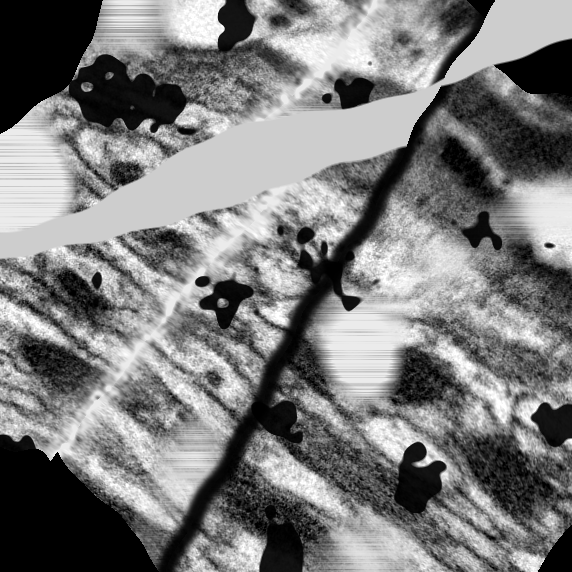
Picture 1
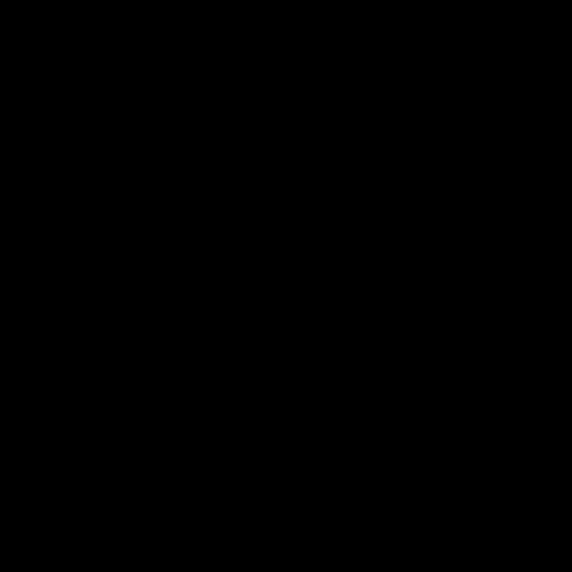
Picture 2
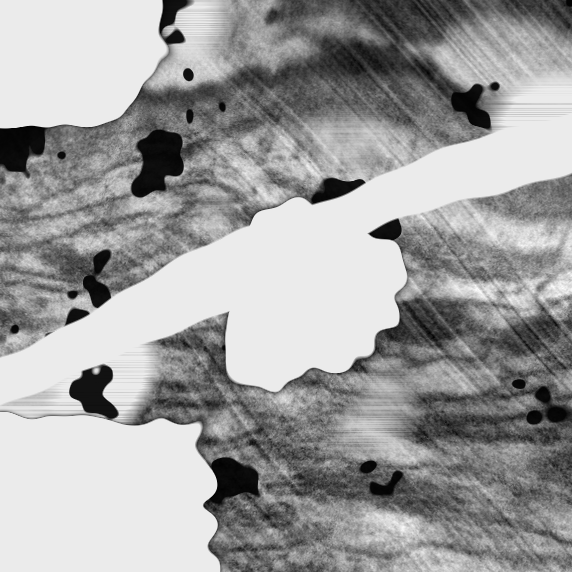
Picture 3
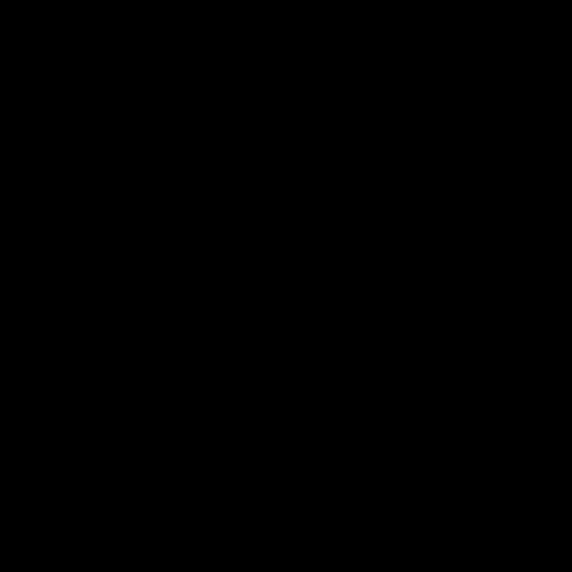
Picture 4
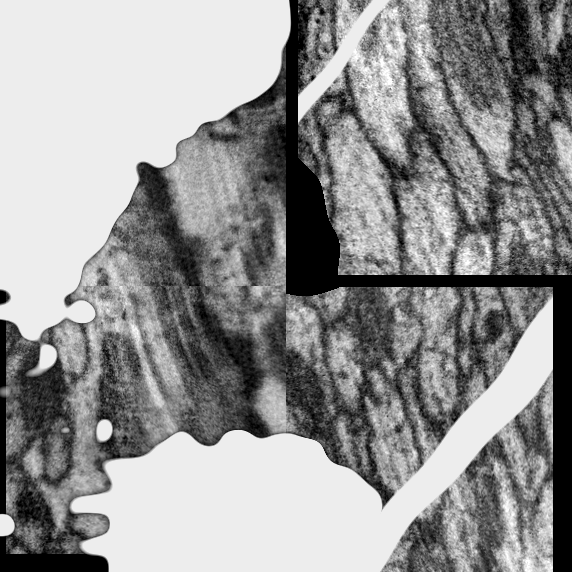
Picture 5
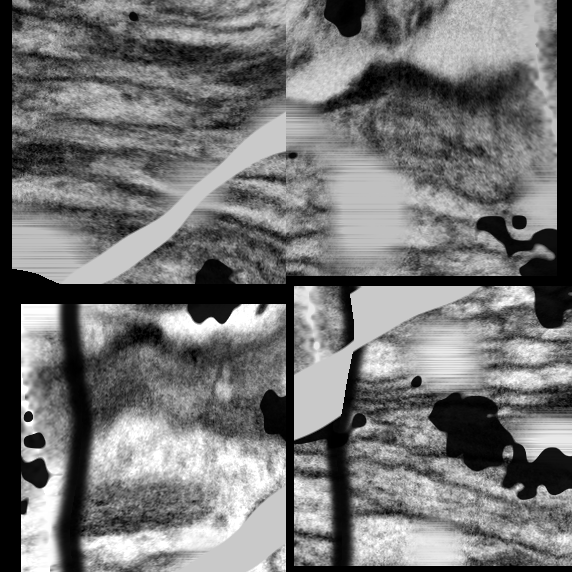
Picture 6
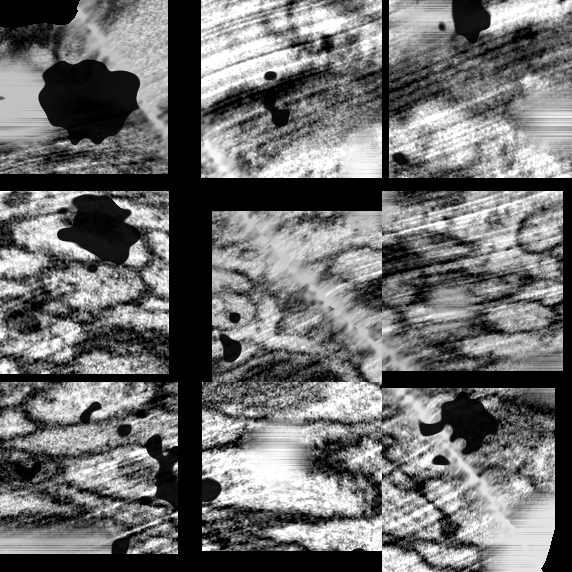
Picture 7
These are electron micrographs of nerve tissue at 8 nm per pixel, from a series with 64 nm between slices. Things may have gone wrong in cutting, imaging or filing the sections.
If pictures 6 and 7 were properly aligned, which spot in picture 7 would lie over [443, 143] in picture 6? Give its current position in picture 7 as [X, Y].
[137, 158]

